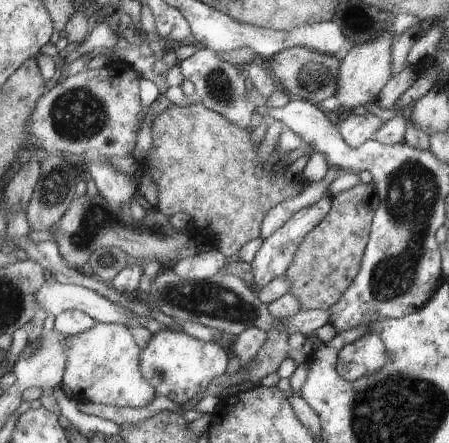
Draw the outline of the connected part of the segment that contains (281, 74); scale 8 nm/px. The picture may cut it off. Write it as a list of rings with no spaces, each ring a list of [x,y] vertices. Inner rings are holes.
[[[293,46],[260,61],[270,72],[279,88],[291,99],[300,98],[309,103],[321,103],[337,92],[340,84],[341,56],[315,52],[305,46]]]

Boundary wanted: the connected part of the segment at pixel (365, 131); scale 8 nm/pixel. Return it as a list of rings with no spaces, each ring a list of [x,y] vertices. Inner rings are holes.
[[[353,112],[337,122],[338,134],[343,144],[349,148],[356,148],[370,139],[373,132],[379,129],[383,121],[374,114],[366,112],[355,115]]]

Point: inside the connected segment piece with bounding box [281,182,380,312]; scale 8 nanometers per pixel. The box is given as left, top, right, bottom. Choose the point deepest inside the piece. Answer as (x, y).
(328, 257)

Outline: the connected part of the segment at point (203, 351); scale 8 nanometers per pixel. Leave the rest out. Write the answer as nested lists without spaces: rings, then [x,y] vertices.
[[[159,330],[151,336],[151,340],[140,348],[139,370],[141,376],[153,386],[156,395],[181,405],[193,398],[200,400],[205,394],[207,385],[213,378],[226,372],[228,363],[225,346],[218,342],[202,342],[191,338],[182,331]]]

